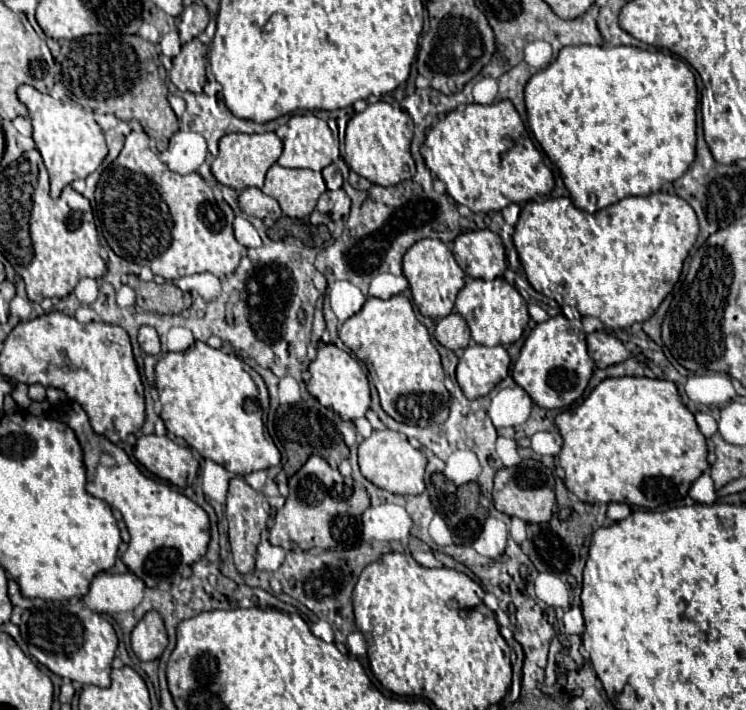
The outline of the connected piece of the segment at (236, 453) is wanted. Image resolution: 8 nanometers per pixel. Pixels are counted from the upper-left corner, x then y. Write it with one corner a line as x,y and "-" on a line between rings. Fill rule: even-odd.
195,341
183,353
167,353
155,365
155,389
163,405
161,419
171,435
185,439
203,457
235,475
249,475
279,465
281,455
265,433
263,415
269,411
265,381
243,359

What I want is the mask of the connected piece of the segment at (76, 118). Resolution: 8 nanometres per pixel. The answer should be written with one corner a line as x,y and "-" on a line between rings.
21,85
17,89
17,97
29,109
29,117
33,121
33,141
45,161
51,179
51,197
57,199
65,185
73,183
79,177
91,175
103,163
107,155
103,131
95,123
91,109
57,101
51,95
39,93
31,85

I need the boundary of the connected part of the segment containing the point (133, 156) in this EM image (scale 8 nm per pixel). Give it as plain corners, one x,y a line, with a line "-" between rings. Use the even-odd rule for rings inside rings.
131,131
125,139
125,147
119,157
101,173
95,199
101,221
101,233
109,247
123,259
137,265
147,265
155,275
167,281
175,281
183,275
213,273
215,277
227,277
239,265
245,249
233,237
233,211
227,203
219,203
209,185
199,173
179,175
167,169
165,163
149,149
149,137
145,131

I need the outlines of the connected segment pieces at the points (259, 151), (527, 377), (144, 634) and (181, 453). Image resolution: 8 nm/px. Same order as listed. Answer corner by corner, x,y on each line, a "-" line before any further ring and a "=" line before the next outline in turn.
231,133
219,141
219,155
213,161
211,171
221,185
227,185
235,191
243,191
247,187
261,189
265,181
265,173
273,163
277,163
281,149
283,149
283,143
275,133
261,133
261,135
259,133
253,133
253,135
=
565,315
551,317
545,323
539,323
529,337
525,339
525,345
521,347
521,353
513,367
513,379
517,385
521,385
537,403
545,409
563,409
575,405
593,371
593,361
587,355
587,343
585,343
585,331
579,321
569,321
=
157,611
145,613
145,617
135,625
131,633
131,649
141,661
153,661
159,659
165,647
167,647
167,633
161,615
=
141,435
137,439
135,459
153,475
185,489
193,485
199,471
199,461
189,447
177,445
167,435

